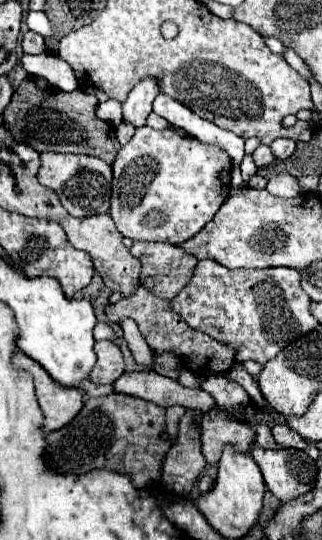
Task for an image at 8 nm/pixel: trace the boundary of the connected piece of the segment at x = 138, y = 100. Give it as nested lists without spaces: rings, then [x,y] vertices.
[[[144,78],[140,84],[136,84],[128,94],[126,102],[122,104],[124,120],[134,128],[146,126],[146,118],[152,112],[152,102],[158,92],[158,82],[154,78]]]

